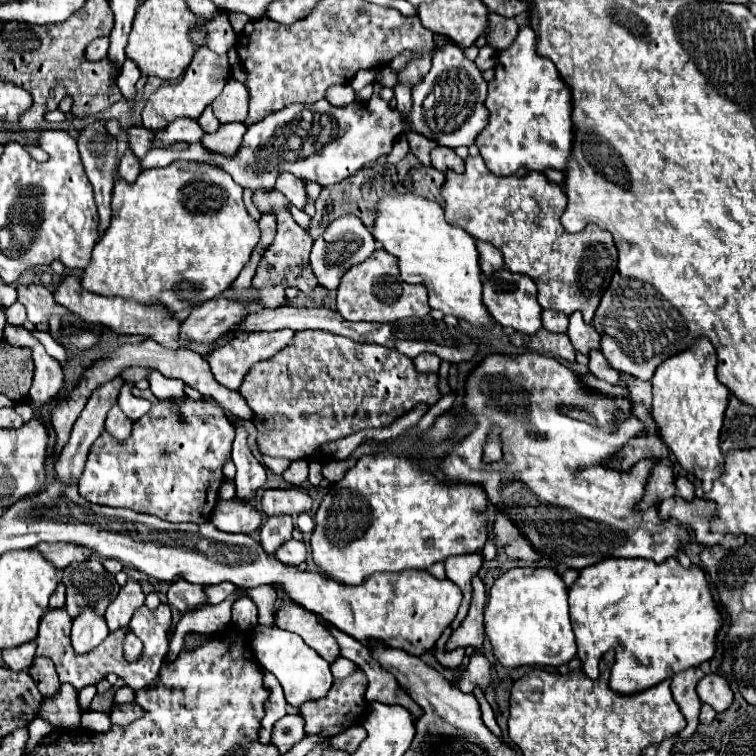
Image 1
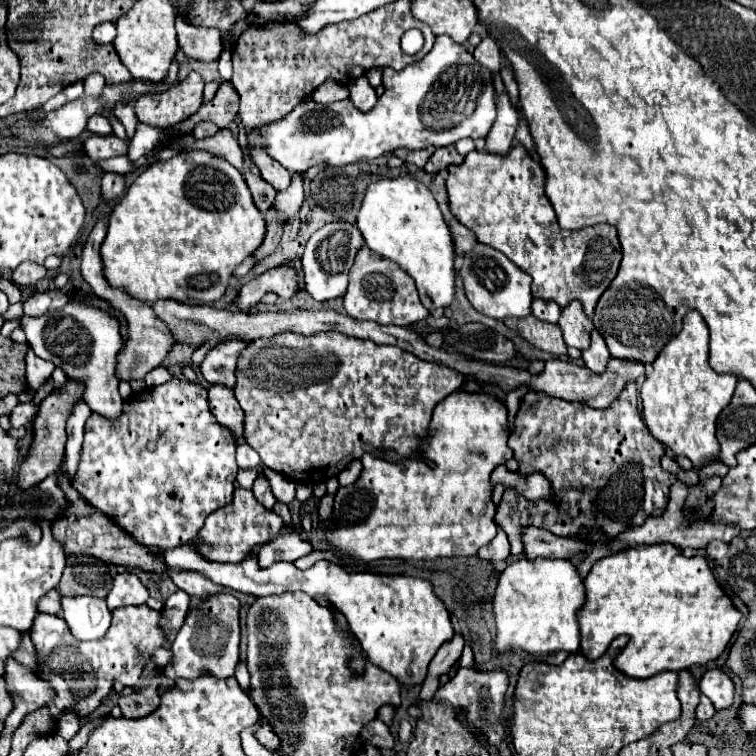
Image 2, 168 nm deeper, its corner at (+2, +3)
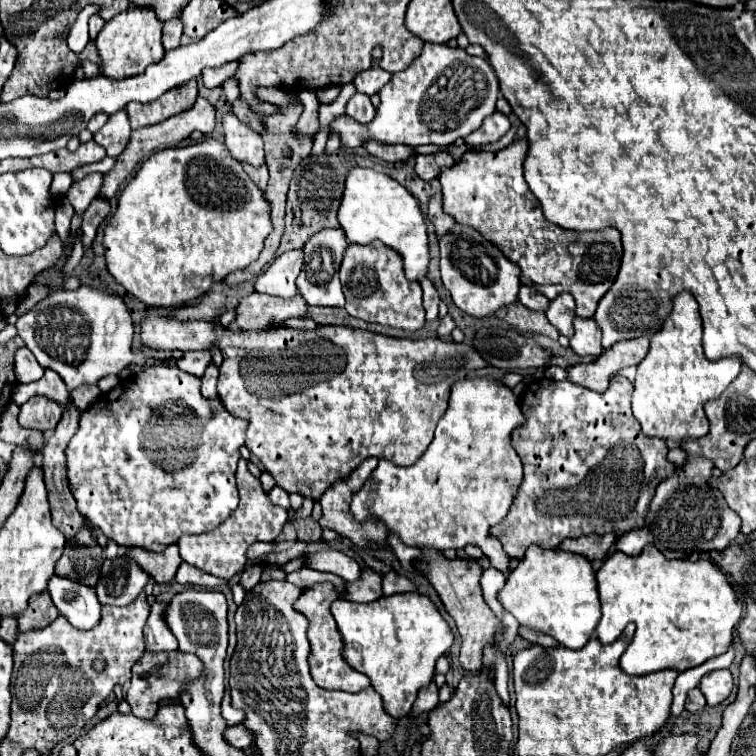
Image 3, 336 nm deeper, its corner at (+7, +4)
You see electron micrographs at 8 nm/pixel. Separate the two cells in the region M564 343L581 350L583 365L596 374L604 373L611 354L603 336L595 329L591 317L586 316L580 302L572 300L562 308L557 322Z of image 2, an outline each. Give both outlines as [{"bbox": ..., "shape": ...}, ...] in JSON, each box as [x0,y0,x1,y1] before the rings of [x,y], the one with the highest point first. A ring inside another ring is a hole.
[{"bbox":[557,300,595,350],"shape":[[[572,300],[566,307],[562,308],[560,318],[557,322],[563,333],[564,343],[578,350],[589,348],[589,333],[595,329],[591,317],[586,316],[580,302]]]},{"bbox":[581,329,611,374],"shape":[[[597,329],[589,333],[589,348],[581,350],[583,365],[596,374],[604,373],[611,354],[603,336]]]}]

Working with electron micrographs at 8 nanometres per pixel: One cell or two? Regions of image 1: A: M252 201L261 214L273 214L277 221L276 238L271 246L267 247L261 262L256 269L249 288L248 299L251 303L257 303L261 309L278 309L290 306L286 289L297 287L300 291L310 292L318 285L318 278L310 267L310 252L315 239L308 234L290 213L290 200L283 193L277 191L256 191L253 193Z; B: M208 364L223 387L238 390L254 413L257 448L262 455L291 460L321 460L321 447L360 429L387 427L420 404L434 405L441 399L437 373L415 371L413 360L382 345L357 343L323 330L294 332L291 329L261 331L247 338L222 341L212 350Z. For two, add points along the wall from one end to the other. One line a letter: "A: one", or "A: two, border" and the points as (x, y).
A: one
B: two, border (296, 332), (288, 345), (272, 357), (257, 362), (245, 374), (238, 389)

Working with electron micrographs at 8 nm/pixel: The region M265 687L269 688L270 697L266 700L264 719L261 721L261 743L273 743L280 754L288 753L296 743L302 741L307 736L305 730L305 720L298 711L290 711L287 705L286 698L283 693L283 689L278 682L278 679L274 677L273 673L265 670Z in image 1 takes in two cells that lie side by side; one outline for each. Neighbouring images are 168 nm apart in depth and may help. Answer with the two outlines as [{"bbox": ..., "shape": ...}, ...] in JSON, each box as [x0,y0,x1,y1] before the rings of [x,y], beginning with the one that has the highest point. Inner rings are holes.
[{"bbox":[261,670,290,743],"shape":[[[265,670],[265,687],[269,688],[270,697],[266,700],[264,719],[261,721],[261,743],[271,743],[271,734],[274,725],[284,717],[284,715],[290,712],[287,705],[286,698],[283,693],[283,689],[278,682],[278,679],[274,677],[273,673]]]},{"bbox":[271,711,306,754],"shape":[[[290,711],[274,725],[271,743],[278,748],[280,754],[284,754],[306,736],[304,718],[298,711]]]}]

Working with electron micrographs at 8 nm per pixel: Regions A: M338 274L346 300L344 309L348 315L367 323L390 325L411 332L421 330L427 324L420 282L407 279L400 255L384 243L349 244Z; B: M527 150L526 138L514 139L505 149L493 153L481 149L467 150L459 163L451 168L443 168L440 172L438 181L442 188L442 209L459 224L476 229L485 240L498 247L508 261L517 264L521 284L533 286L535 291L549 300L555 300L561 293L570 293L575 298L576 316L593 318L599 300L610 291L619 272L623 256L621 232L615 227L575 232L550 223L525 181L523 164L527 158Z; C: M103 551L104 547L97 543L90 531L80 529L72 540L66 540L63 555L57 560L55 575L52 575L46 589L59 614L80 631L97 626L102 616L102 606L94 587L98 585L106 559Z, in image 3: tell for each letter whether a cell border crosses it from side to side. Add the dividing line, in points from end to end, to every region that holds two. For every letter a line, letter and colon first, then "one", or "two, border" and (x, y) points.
A: one
B: one
C: two, border (55, 574), (82, 582), (93, 588)

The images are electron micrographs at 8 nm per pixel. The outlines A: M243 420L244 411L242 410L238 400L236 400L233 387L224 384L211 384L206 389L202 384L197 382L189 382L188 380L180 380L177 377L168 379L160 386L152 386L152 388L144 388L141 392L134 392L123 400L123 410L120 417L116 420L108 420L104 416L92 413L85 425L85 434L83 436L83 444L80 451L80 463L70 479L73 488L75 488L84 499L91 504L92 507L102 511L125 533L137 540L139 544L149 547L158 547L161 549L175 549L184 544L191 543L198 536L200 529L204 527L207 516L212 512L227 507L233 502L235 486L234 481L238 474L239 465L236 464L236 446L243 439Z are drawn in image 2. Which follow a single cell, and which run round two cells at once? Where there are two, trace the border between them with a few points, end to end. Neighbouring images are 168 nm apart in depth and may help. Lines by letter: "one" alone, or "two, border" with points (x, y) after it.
A: two, border (207, 389), (206, 397), (211, 413), (232, 432), (237, 443)

